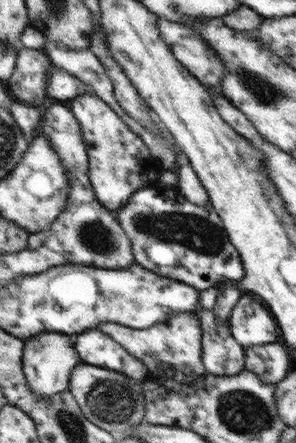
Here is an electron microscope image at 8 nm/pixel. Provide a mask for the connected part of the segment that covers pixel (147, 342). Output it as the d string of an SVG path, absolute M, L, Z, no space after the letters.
M194 311L171 314L166 320L147 329L131 330L129 327L118 327L109 322L97 324L95 328L114 338L127 354L139 359L143 366L147 367L150 377L169 375L171 380L179 384L191 384L193 380L204 375L202 328Z

